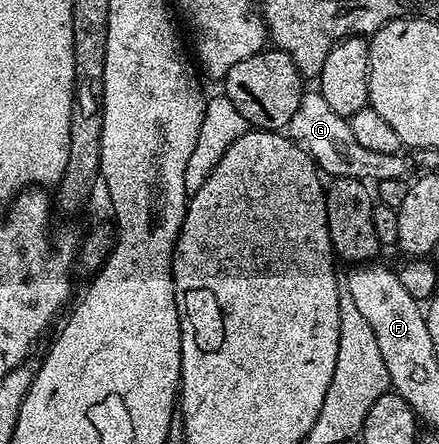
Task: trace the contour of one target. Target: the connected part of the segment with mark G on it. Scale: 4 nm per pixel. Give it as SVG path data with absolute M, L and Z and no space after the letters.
M308 90L302 103L294 112L294 118L286 128L286 133L293 142L299 144L312 159L323 175L330 178L350 178L363 182L379 182L382 179L398 179L407 175L408 166L404 156L394 153L372 152L365 148L354 137L347 118L331 108L318 90Z

